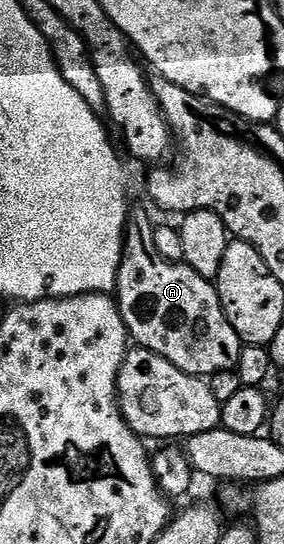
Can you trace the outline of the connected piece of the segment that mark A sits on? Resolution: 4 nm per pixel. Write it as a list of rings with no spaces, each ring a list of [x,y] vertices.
[[[133,207],[129,211],[128,227],[124,230],[124,253],[114,293],[129,337],[139,347],[149,348],[191,376],[210,378],[219,372],[233,371],[240,361],[242,341],[222,310],[215,283],[195,272],[189,264],[164,260],[162,254],[158,254],[158,246],[154,246],[153,227],[154,221],[148,217],[146,209]]]

